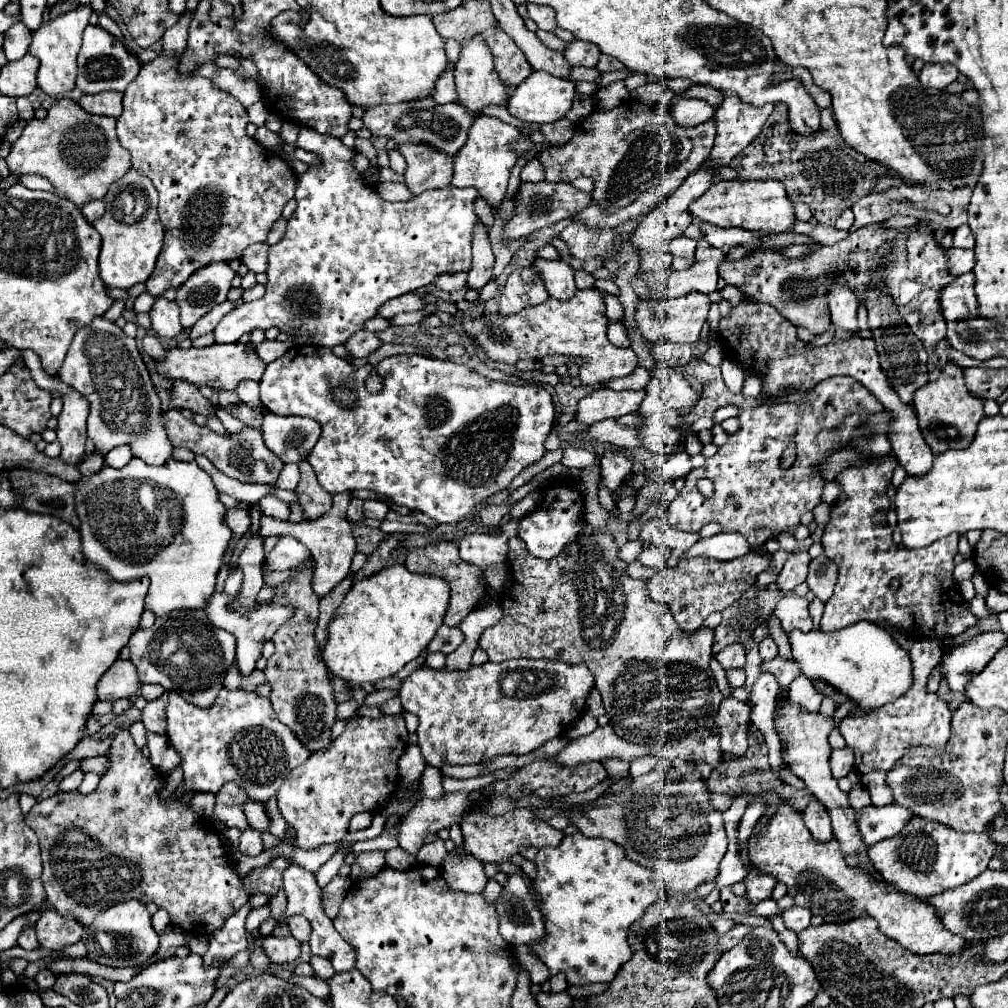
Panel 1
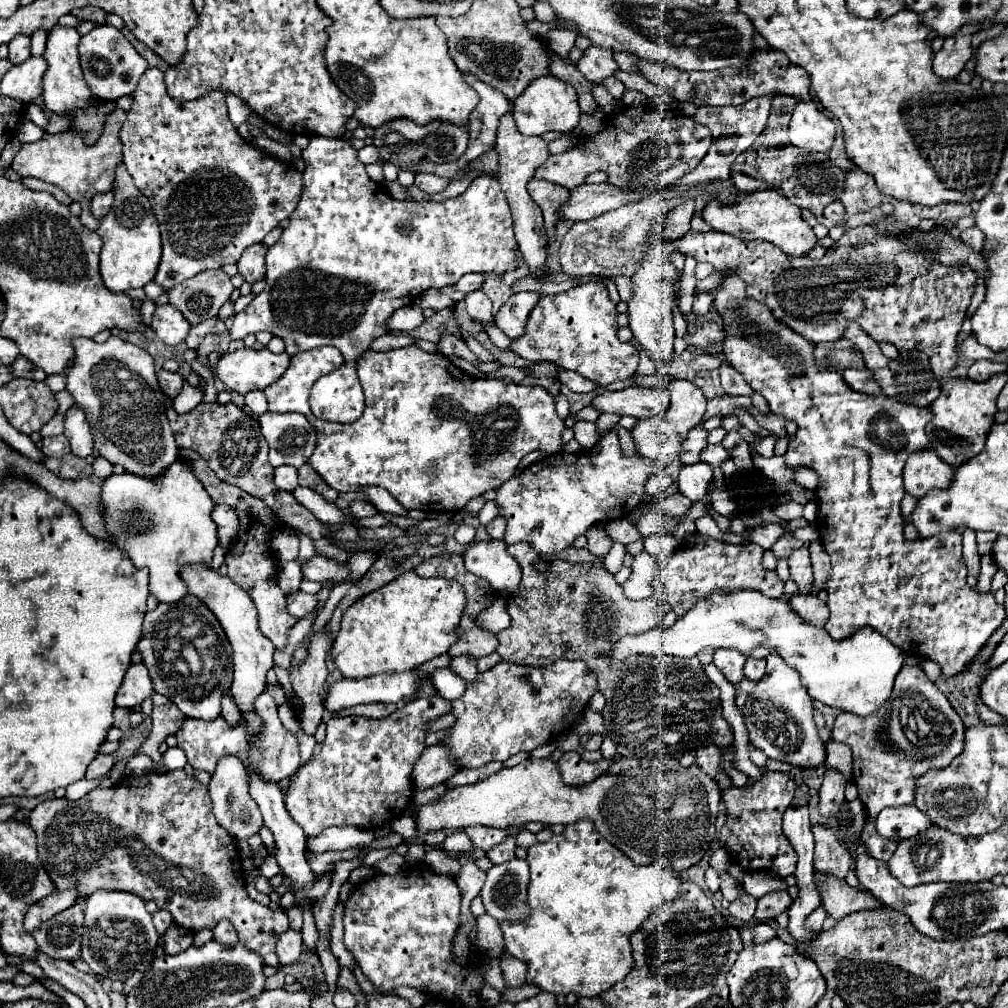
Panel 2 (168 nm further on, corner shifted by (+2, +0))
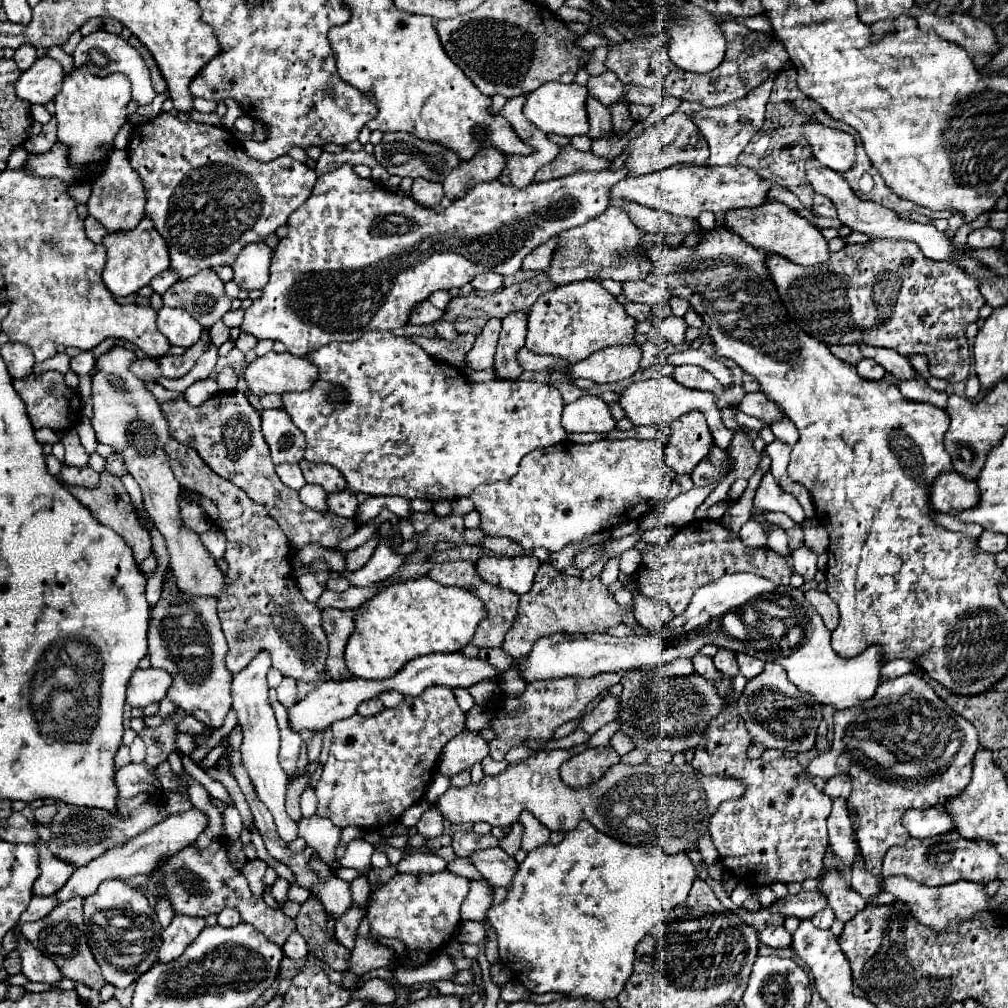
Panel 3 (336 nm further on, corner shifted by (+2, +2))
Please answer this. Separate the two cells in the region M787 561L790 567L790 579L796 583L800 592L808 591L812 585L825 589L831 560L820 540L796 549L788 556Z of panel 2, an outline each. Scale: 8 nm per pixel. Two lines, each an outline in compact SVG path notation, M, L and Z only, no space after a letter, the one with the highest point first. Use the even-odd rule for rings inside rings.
M815 540L807 545L811 557L811 566L813 570L813 585L824 590L826 582L828 582L831 560L824 550L824 546L820 540Z
M807 545L796 549L787 558L790 579L793 580L800 592L806 592L813 585L813 570Z

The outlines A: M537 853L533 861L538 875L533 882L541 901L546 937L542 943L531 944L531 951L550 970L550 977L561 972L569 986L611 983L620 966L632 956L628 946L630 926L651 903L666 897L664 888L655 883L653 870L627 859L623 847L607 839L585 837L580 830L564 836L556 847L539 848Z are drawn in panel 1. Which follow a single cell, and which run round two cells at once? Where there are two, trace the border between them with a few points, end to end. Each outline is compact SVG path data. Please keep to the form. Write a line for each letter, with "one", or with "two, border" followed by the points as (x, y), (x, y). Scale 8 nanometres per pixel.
A: one

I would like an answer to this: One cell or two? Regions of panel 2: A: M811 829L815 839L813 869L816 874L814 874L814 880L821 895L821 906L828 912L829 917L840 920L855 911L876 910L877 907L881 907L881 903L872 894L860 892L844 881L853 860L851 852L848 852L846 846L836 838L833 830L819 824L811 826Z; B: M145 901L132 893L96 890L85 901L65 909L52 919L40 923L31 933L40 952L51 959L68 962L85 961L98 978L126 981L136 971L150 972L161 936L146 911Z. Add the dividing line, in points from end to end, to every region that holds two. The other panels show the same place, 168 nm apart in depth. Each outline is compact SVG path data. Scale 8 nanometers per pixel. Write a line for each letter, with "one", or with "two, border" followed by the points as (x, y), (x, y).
A: two, border (816, 873), (834, 875), (844, 882)
B: two, border (84, 901), (80, 941), (81, 958)

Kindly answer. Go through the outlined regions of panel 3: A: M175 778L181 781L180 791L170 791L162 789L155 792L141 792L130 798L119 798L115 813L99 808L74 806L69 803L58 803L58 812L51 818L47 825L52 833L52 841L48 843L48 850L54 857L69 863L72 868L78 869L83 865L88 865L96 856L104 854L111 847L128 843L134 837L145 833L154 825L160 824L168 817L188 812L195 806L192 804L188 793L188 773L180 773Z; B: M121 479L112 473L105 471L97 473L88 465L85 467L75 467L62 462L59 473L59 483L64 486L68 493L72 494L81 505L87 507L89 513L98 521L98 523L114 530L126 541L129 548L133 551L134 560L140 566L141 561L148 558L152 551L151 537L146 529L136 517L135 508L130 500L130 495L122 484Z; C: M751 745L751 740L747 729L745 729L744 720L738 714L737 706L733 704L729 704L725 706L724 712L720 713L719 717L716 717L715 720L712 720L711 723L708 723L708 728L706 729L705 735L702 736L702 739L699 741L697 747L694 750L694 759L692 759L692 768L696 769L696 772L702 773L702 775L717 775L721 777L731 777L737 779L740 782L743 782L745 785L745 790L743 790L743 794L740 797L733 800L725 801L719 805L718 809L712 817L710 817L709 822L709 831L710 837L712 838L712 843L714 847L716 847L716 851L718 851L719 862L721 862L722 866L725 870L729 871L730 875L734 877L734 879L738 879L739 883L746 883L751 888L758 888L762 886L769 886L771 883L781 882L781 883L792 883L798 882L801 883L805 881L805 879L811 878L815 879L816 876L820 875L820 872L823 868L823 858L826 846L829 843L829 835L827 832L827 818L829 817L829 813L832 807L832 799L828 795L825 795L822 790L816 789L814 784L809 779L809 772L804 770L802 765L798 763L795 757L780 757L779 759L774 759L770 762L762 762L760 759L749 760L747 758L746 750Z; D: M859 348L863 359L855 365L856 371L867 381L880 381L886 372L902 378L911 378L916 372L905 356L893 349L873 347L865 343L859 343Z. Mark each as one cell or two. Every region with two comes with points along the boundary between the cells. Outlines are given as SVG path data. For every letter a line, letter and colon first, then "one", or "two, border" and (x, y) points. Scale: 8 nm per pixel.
A: one
B: two, border (99, 473), (95, 483), (88, 486), (69, 484), (59, 480)
C: one
D: two, border (863, 358), (872, 358), (887, 371)

